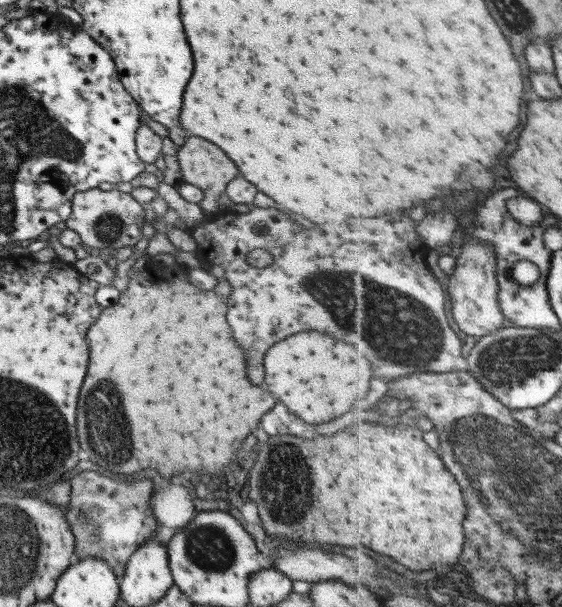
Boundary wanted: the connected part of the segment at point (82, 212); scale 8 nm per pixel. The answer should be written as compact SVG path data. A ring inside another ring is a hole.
M90 188L77 191L71 196L71 212L65 225L78 234L84 245L95 247L103 253L134 245L141 239L142 223L149 213L129 193L118 190L102 191Z

